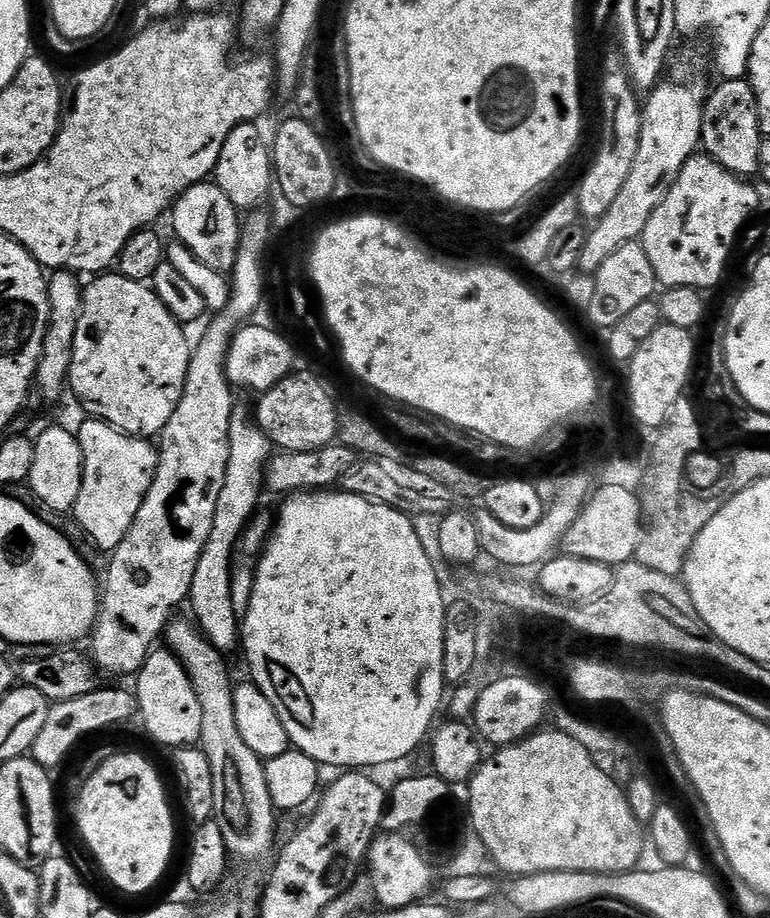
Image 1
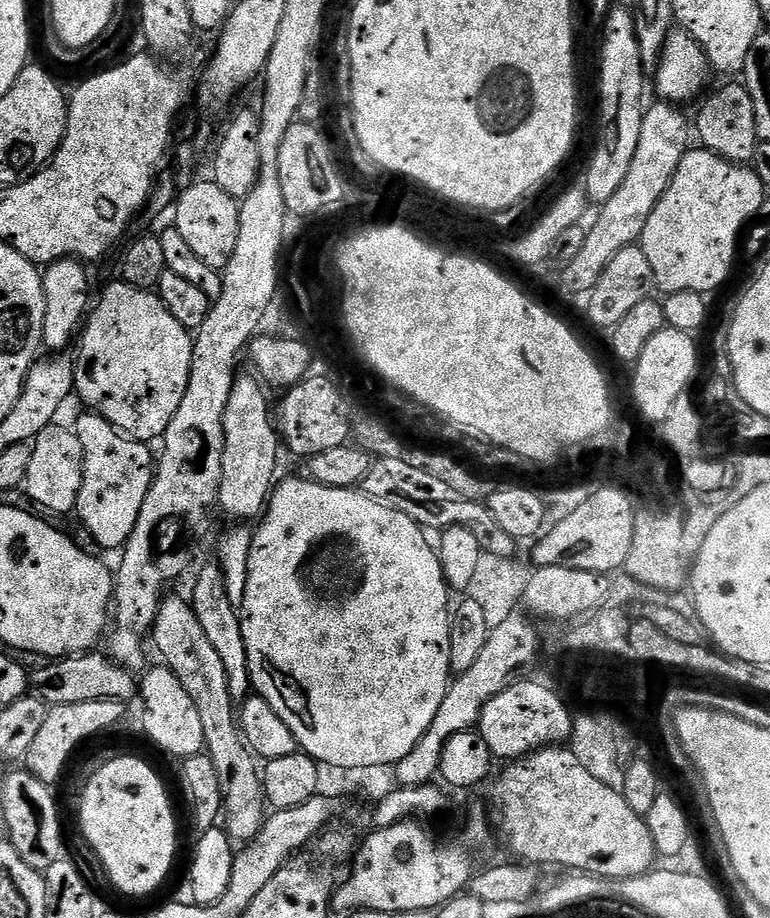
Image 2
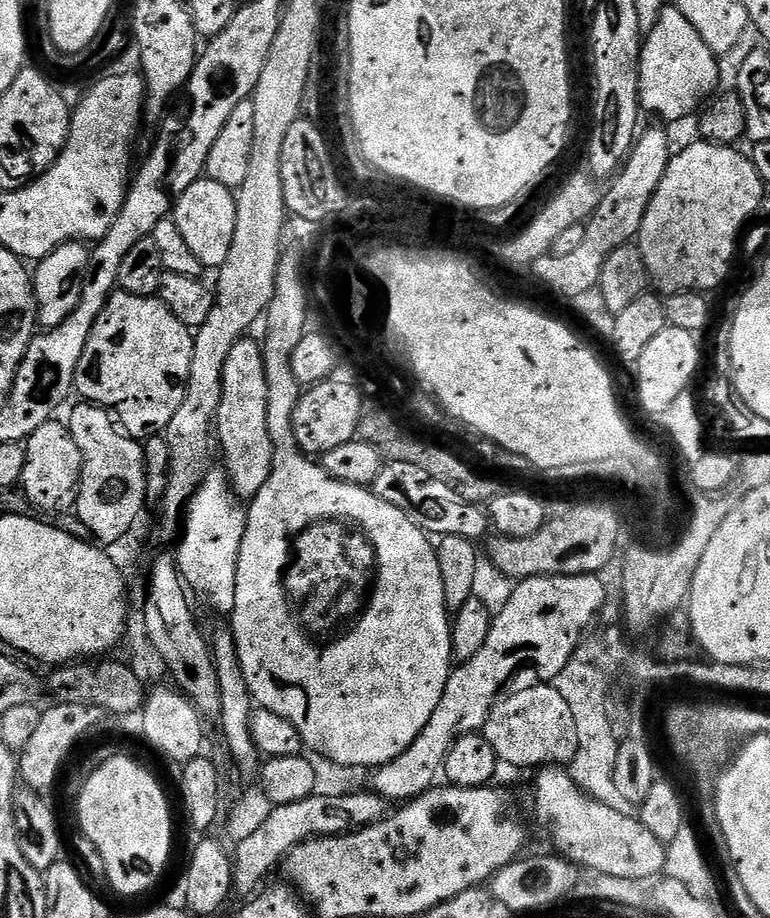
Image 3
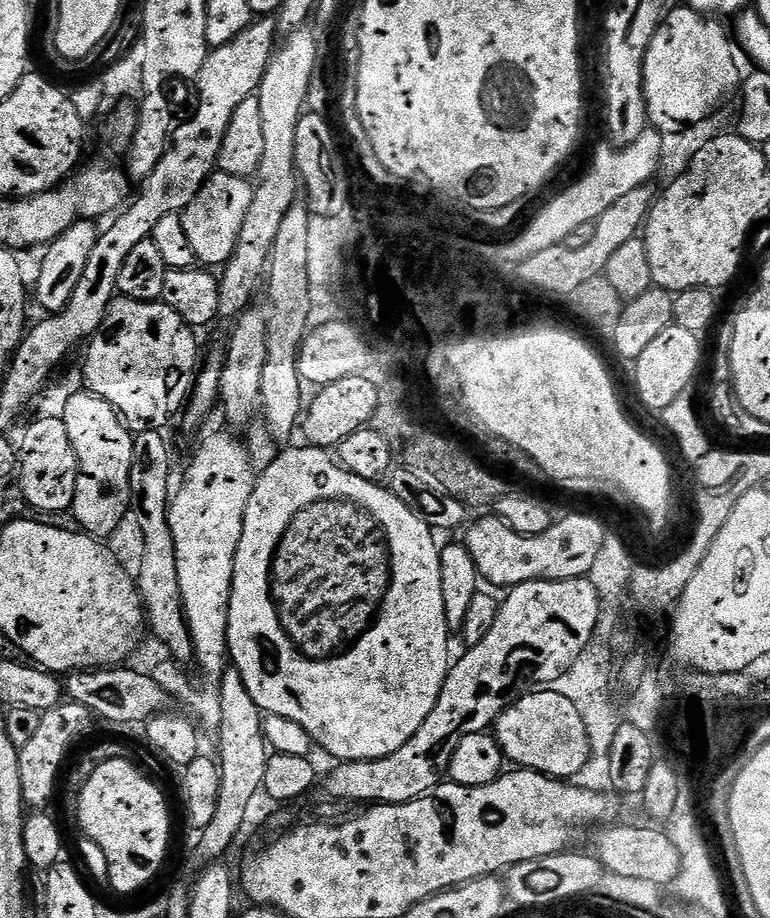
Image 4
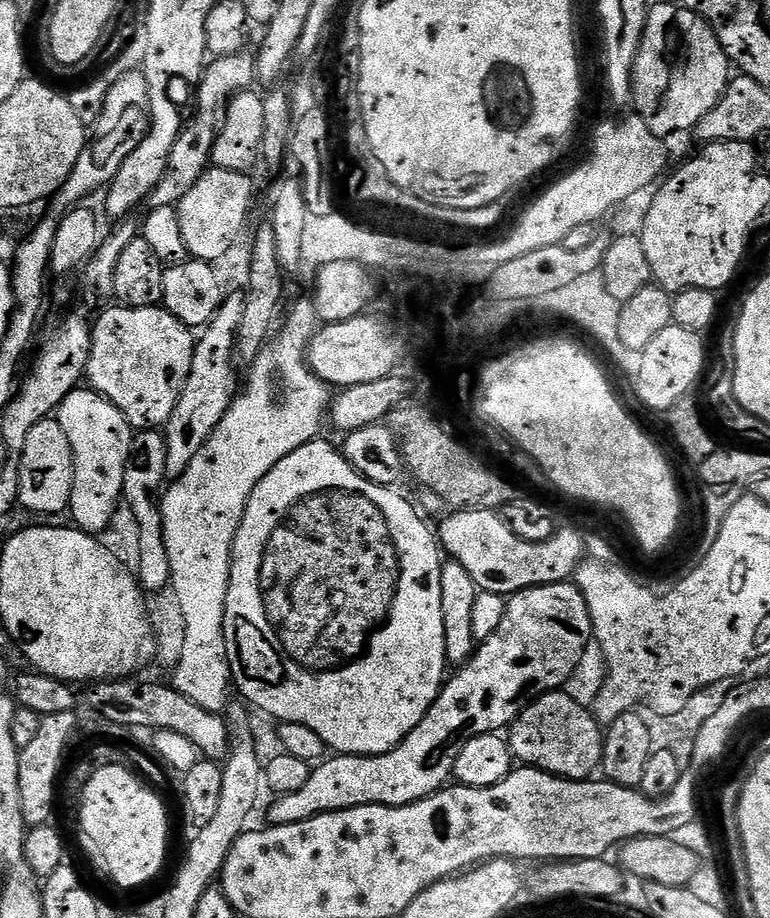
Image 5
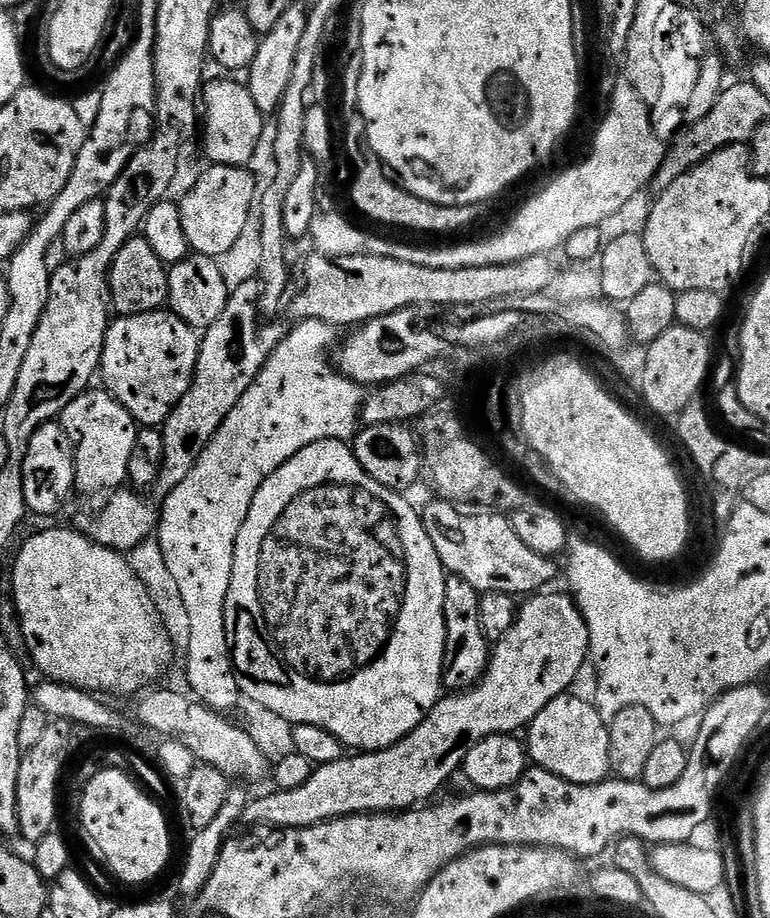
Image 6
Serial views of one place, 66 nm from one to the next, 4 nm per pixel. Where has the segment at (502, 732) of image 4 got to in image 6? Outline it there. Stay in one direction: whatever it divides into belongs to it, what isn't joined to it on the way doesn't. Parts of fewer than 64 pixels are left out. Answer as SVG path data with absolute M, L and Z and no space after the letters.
M565 694L554 698L535 716L526 729L526 755L533 765L575 784L599 784L609 779L609 721L602 718L591 699Z

